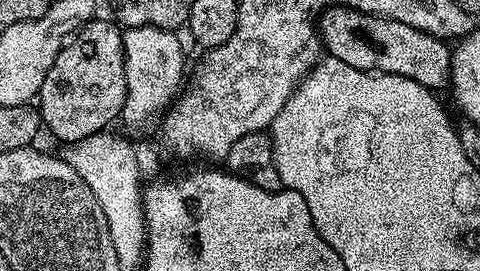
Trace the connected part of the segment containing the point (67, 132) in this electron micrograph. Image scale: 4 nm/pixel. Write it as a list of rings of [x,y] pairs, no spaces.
[[[93,20],[80,27],[71,39],[65,42],[58,52],[54,64],[50,64],[50,72],[46,72],[46,80],[42,80],[42,88],[38,95],[40,120],[45,131],[49,130],[61,144],[71,144],[94,136],[100,131],[107,131],[112,121],[119,119],[124,113],[128,86],[126,84],[126,64],[123,54],[123,33],[115,21],[100,22]]]

